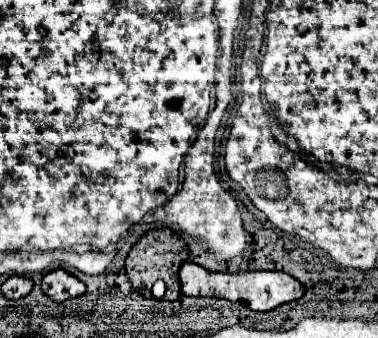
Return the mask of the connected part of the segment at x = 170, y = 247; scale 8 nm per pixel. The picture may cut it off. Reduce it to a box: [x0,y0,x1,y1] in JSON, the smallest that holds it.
[126,228,188,300]

